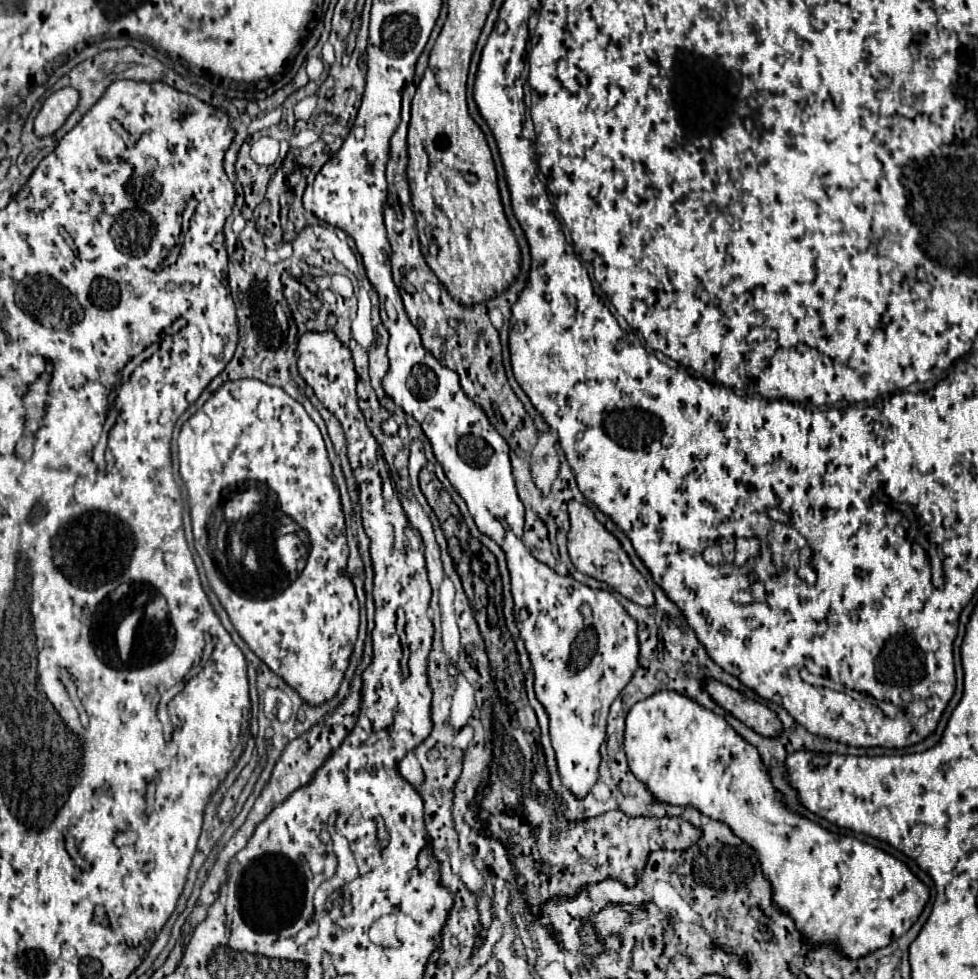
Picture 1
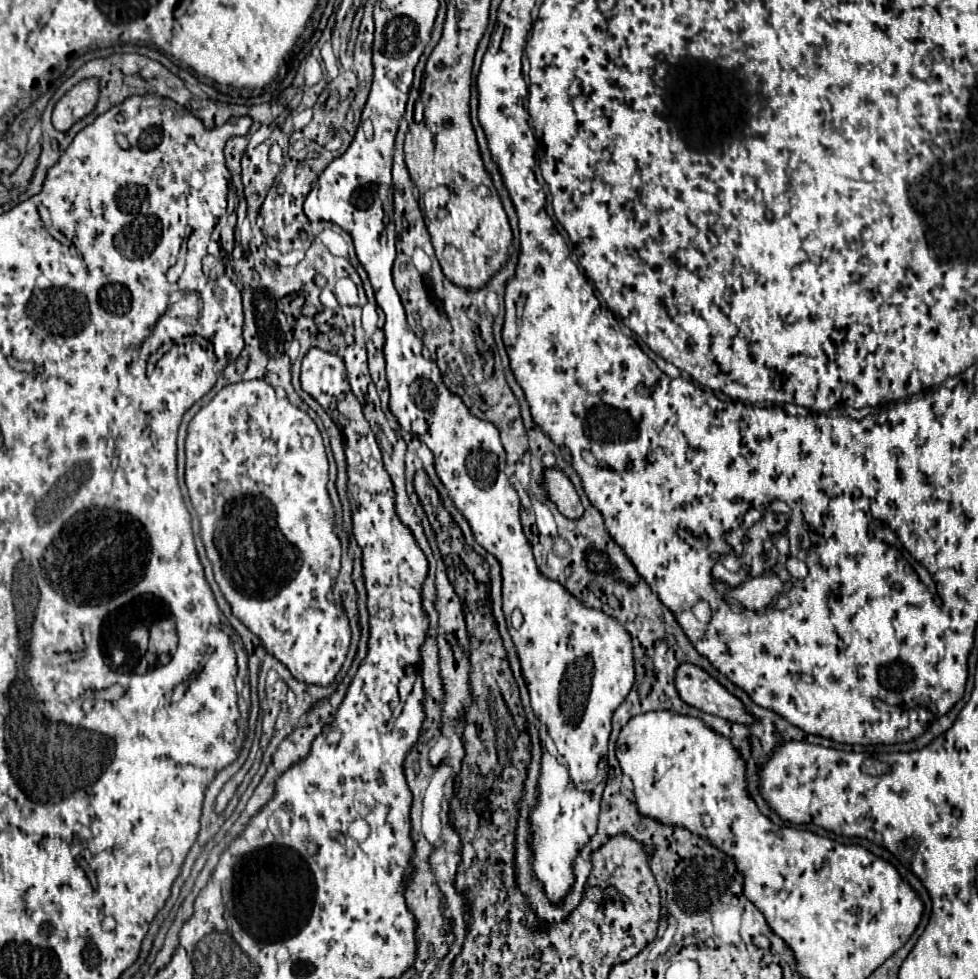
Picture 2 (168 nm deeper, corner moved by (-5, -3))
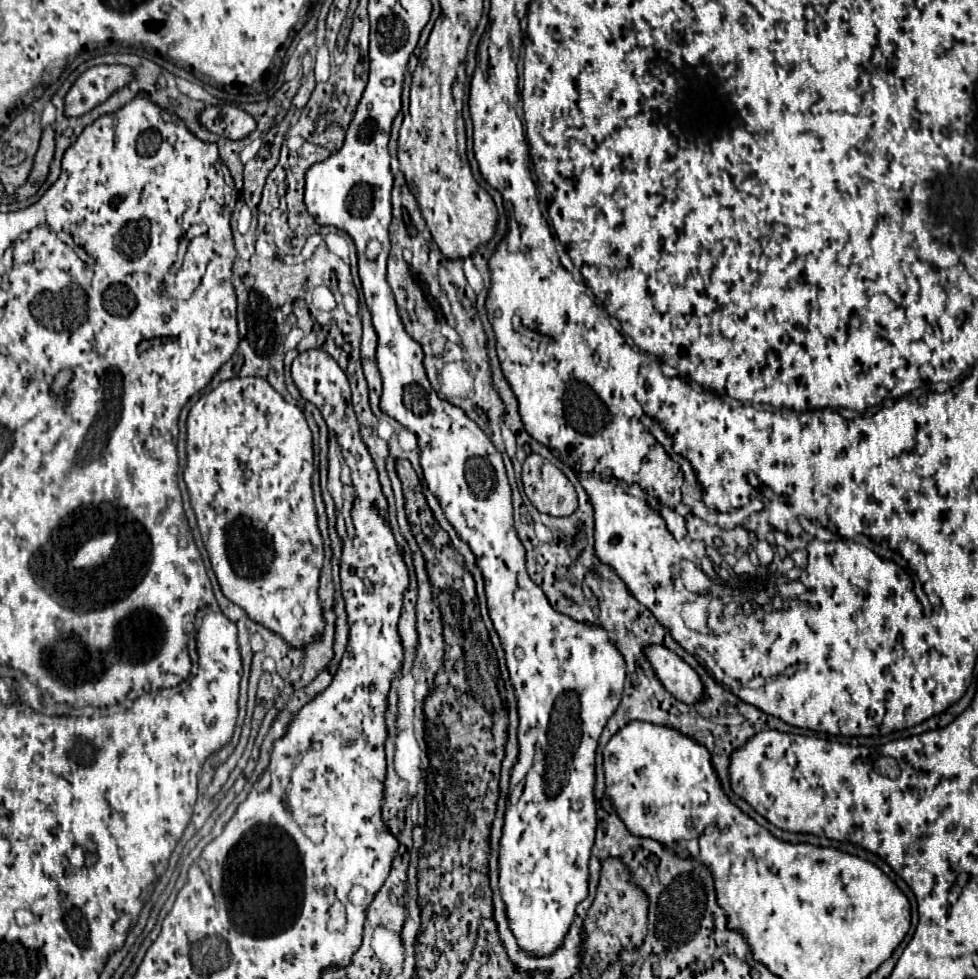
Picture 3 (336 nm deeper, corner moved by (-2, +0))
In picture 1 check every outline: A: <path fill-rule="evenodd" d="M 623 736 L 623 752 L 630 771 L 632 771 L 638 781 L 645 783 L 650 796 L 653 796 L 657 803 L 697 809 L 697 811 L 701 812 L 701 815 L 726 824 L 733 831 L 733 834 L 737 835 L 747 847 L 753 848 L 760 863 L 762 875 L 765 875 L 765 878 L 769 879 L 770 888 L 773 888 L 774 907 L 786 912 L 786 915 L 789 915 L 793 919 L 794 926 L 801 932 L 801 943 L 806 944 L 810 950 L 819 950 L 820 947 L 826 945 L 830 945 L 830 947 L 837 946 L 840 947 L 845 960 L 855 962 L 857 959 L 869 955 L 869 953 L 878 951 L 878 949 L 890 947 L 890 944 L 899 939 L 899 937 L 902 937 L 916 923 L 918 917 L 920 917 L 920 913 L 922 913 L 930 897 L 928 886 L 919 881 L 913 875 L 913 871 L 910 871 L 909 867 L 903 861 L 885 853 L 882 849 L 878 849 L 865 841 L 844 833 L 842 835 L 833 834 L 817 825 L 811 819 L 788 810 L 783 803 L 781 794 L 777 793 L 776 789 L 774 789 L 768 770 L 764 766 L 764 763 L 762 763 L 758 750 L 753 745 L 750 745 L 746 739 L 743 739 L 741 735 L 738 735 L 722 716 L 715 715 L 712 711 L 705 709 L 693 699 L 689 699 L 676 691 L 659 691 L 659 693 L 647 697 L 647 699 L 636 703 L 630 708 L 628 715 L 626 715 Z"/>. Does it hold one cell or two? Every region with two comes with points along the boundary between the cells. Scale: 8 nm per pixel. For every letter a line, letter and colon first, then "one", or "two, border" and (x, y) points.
A: one

